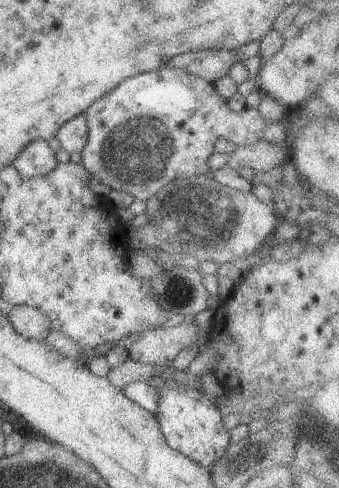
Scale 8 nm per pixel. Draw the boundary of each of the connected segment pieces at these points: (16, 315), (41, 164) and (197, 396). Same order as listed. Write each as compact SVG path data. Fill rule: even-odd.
M28 304L13 305L7 315L13 328L25 338L44 340L51 331L47 315L39 308Z
M39 139L30 142L10 162L23 178L38 177L55 168L56 156L47 145L47 140Z
M172 379L168 385L159 388L157 410L154 415L158 420L161 434L169 448L188 456L204 469L210 470L212 464L225 452L229 444L228 429L221 421L221 412L213 400L201 391L176 383Z

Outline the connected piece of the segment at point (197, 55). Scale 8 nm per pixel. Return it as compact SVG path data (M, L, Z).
M203 49L172 56L165 65L183 68L192 75L200 76L212 83L227 75L229 66L241 59L239 52L226 51L225 49Z

